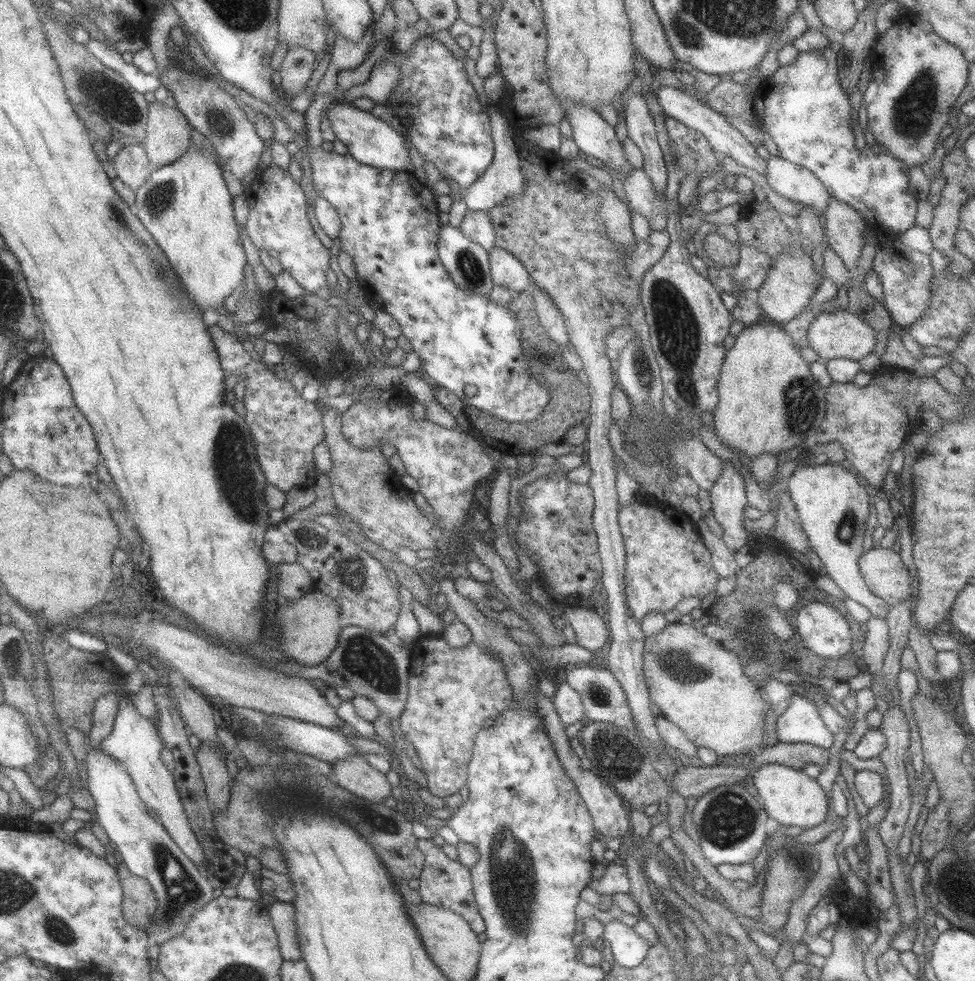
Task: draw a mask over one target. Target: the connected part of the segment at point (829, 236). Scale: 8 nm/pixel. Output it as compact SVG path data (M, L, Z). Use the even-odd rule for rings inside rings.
M831 196L827 200L822 218L827 246L835 251L845 268L853 273L864 245L864 235L869 230L868 226L864 224L859 212Z

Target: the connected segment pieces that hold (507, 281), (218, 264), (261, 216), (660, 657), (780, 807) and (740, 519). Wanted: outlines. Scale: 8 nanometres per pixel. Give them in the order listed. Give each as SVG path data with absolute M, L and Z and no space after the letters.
M493 247L488 251L488 265L492 283L516 294L528 290L531 284L525 267L509 252Z
M207 141L203 143L205 151L194 151L190 146L183 156L169 164L153 168L147 180L134 194L132 213L149 230L159 248L163 250L173 272L180 278L182 289L187 296L203 310L217 308L225 298L243 282L243 266L246 260L241 247L241 238L237 233L237 224L233 219L232 197L227 191L217 163L219 158Z
M270 163L265 170L255 174L243 195L249 208L246 232L257 250L265 251L277 260L282 270L289 272L305 292L314 293L317 288L326 287L325 270L329 266L331 250L325 248L313 233L305 213L303 192L287 169Z
M667 623L659 633L644 637L642 672L650 700L659 708L660 716L677 726L697 747L711 749L721 759L728 755L742 760L764 746L764 716L768 711L764 694L743 675L740 660L732 652L691 624Z
M761 763L751 774L755 790L763 810L779 825L811 829L825 821L827 816L827 797L815 778L805 775L801 769L782 764Z
M724 462L721 476L708 490L711 512L715 522L721 527L721 541L732 551L747 544L747 523L744 510L748 506L745 487L741 475Z

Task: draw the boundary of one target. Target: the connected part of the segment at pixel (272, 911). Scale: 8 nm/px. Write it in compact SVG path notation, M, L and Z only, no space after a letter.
M276 900L275 903L269 905L268 915L278 938L279 955L282 956L282 960L296 961L303 959L303 954L297 942L292 903Z

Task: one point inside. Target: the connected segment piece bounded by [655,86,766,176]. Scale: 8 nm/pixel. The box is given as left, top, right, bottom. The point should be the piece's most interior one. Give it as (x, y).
(725, 140)

